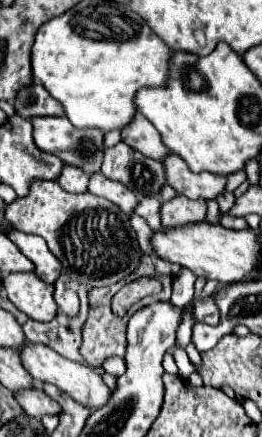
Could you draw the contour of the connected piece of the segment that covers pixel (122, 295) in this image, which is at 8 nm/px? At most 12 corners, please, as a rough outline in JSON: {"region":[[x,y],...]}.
{"region":[[138,278],[112,298],[112,311],[122,317],[138,300],[158,294],[158,278]]}

